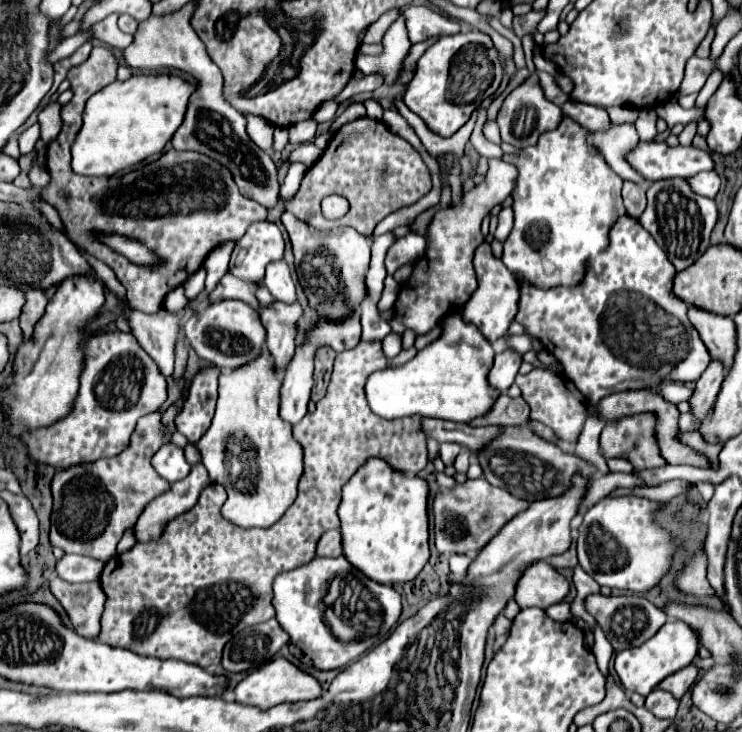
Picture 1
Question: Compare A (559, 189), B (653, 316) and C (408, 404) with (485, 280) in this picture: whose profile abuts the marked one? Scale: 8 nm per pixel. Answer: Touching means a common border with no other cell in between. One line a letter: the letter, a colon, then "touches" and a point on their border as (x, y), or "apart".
A: touches (508, 269)
B: touches (519, 298)
C: touches (477, 327)

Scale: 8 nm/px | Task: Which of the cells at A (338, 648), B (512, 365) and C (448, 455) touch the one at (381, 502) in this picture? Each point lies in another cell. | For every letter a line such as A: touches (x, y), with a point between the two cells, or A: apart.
A: touches (366, 576)
B: apart
C: apart

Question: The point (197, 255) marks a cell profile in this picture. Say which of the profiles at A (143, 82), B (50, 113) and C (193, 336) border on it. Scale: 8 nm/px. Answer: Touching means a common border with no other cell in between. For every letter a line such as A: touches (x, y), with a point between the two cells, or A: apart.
A: touches (84, 109)
B: touches (61, 126)
C: apart

